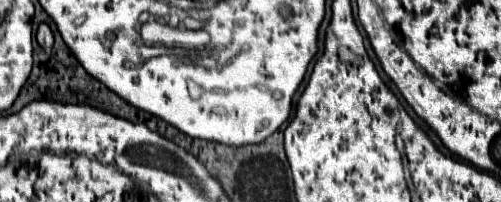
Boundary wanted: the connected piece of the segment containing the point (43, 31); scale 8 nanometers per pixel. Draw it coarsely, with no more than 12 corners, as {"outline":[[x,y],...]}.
{"outline":[[48,24],[38,26],[36,40],[46,52],[54,44]]}

